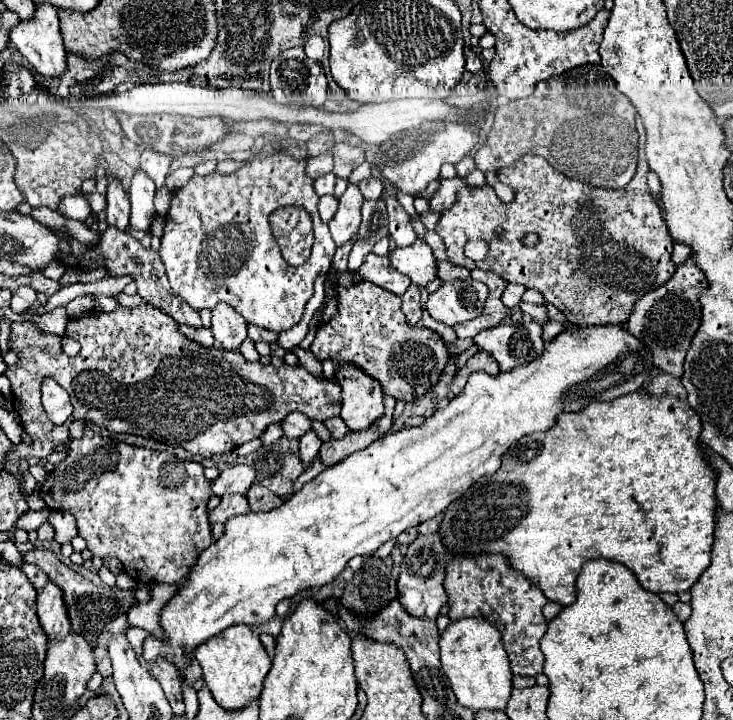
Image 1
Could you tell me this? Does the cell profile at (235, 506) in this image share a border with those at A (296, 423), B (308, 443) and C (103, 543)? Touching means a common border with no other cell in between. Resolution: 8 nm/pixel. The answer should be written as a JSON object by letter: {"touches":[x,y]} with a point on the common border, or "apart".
{"A":"apart","B":"apart","C":{"touches":[209,524]}}

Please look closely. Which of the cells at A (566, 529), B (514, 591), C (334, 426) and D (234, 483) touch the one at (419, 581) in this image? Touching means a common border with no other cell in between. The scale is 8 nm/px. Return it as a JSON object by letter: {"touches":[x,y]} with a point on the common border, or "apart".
{"A":{"touches":[443,545]},"B":{"touches":[444,579]},"C":"apart","D":"apart"}

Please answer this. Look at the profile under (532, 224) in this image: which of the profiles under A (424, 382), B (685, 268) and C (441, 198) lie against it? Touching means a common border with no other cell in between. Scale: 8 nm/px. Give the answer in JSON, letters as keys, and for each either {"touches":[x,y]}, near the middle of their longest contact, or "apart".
{"A":"apart","B":{"touches":[647,293]},"C":{"touches":[455,199]}}

